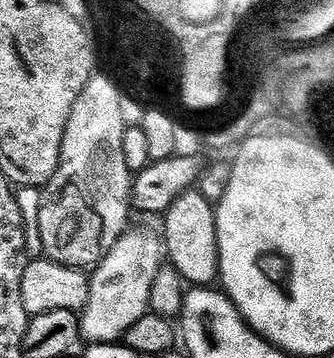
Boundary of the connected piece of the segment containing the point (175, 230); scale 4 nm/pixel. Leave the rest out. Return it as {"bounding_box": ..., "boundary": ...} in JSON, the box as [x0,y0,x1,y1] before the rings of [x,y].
{"bounding_box":[162,192,220,288],"boundary":[[[185,192],[172,203],[162,221],[166,258],[170,266],[180,274],[181,279],[196,288],[215,283],[220,273],[220,249],[213,203],[208,202],[199,192]]]}

